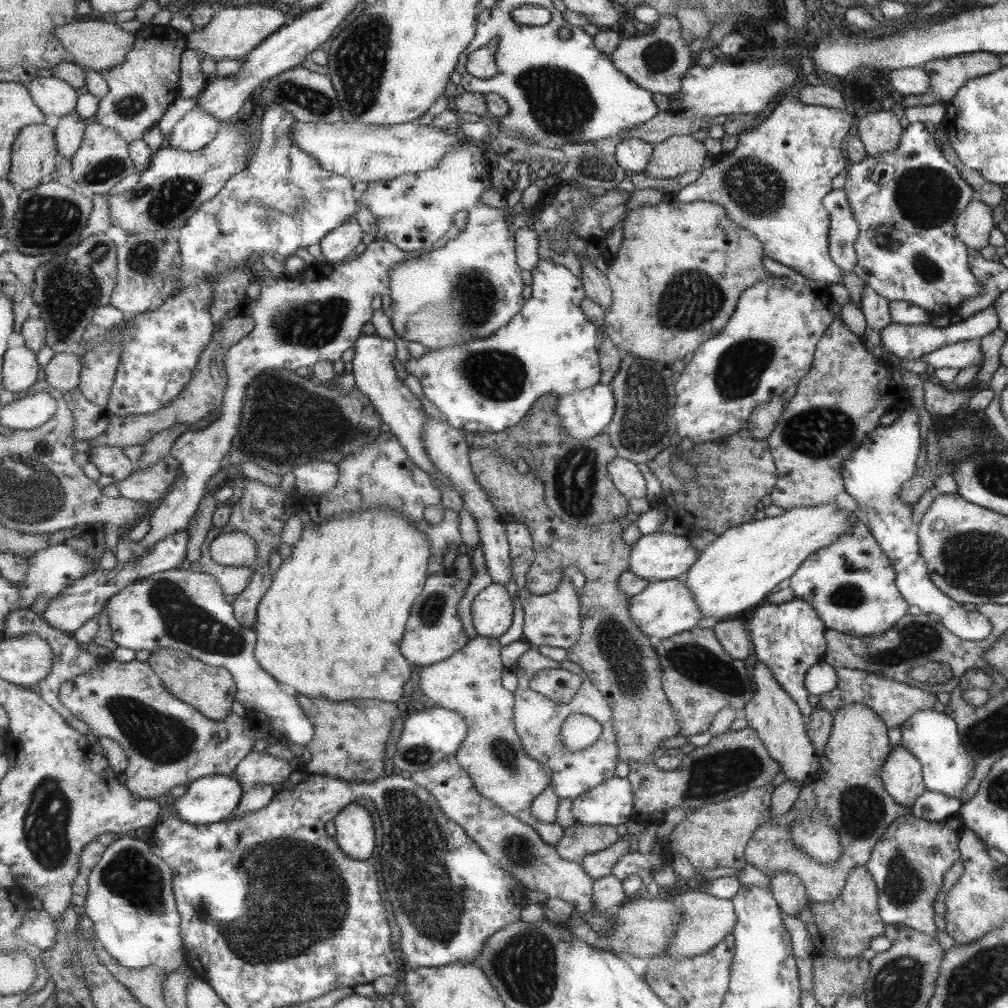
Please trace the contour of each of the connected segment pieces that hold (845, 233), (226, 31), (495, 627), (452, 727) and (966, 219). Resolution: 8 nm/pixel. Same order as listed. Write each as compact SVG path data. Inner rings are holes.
M831 189L822 198L822 205L829 213L829 255L834 265L843 273L854 272L856 254L854 242L858 226L846 201L845 191Z
M253 3L246 7L227 7L217 11L217 14L213 15L213 20L206 27L202 27L200 34L197 31L197 34L189 36L189 48L201 55L209 55L216 63L225 59L241 61L285 25L287 16L281 10L270 7L270 4L265 6Z
M493 583L479 594L473 606L473 618L479 637L501 637L507 632L507 627L511 624L511 600L507 596L507 589L510 586Z
M439 705L427 710L409 712L393 756L396 771L411 775L419 770L425 771L437 766L444 758L453 756L461 750L469 729L467 717L459 711Z
M971 201L958 214L954 234L967 248L979 250L987 246L992 228L991 207L981 201Z

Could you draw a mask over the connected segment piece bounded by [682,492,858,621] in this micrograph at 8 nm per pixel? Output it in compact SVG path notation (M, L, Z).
M843 492L829 504L801 506L784 511L781 516L753 519L724 530L701 549L697 560L682 576L698 602L702 618L725 621L759 604L777 582L788 580L811 553L835 542L850 529L848 516L851 511L858 511L856 506L854 499Z

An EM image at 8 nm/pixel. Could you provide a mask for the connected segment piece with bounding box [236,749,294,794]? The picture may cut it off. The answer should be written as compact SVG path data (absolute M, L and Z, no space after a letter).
M266 749L246 756L236 770L236 778L242 783L243 794L260 784L283 784L293 775L289 761L275 758Z

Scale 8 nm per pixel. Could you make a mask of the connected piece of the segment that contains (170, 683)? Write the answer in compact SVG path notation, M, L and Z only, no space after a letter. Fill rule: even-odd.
M165 648L152 653L149 663L179 700L192 704L210 719L222 721L233 713L232 704L237 701L238 686L229 669L211 666L178 648Z

